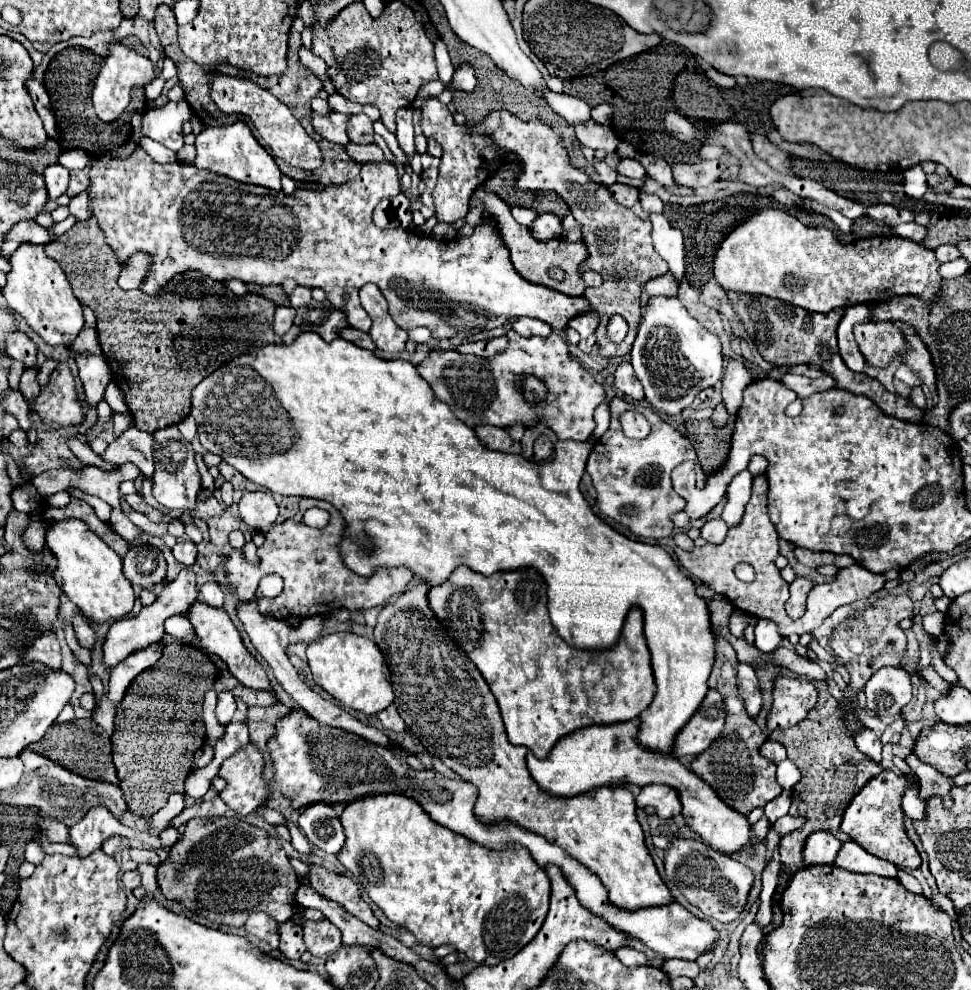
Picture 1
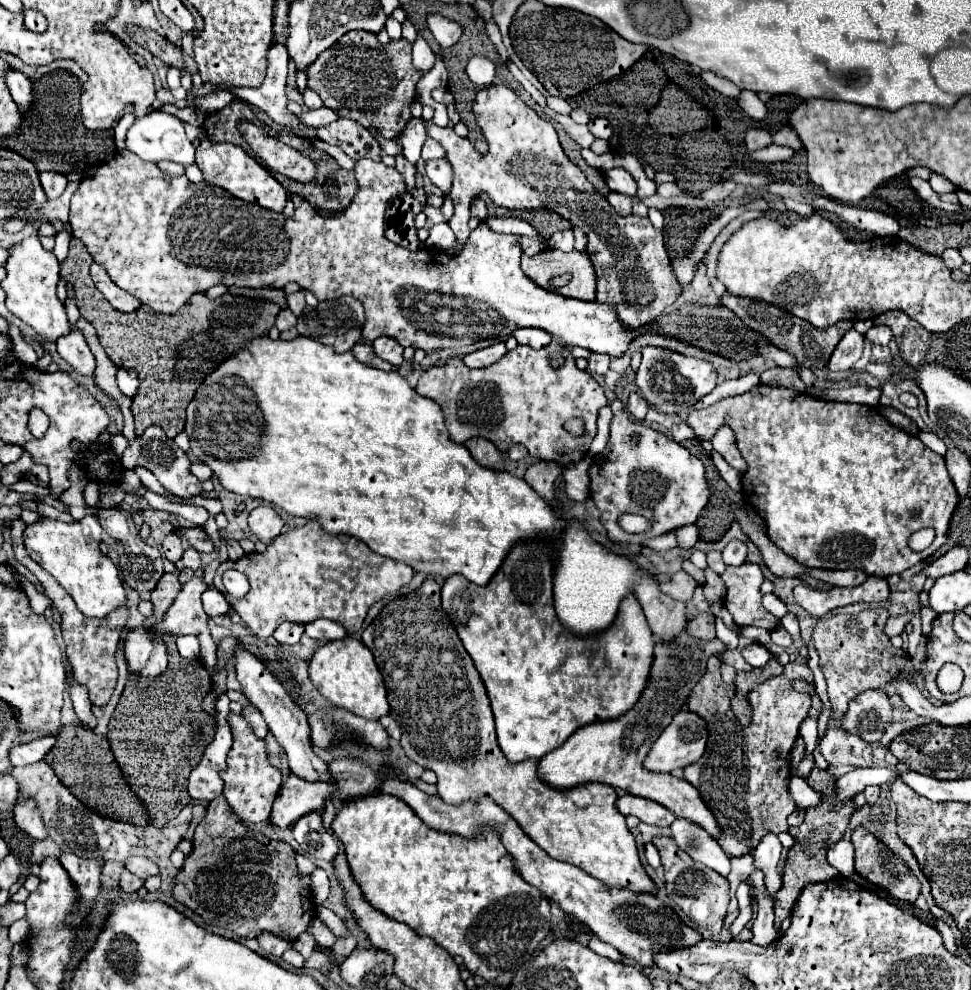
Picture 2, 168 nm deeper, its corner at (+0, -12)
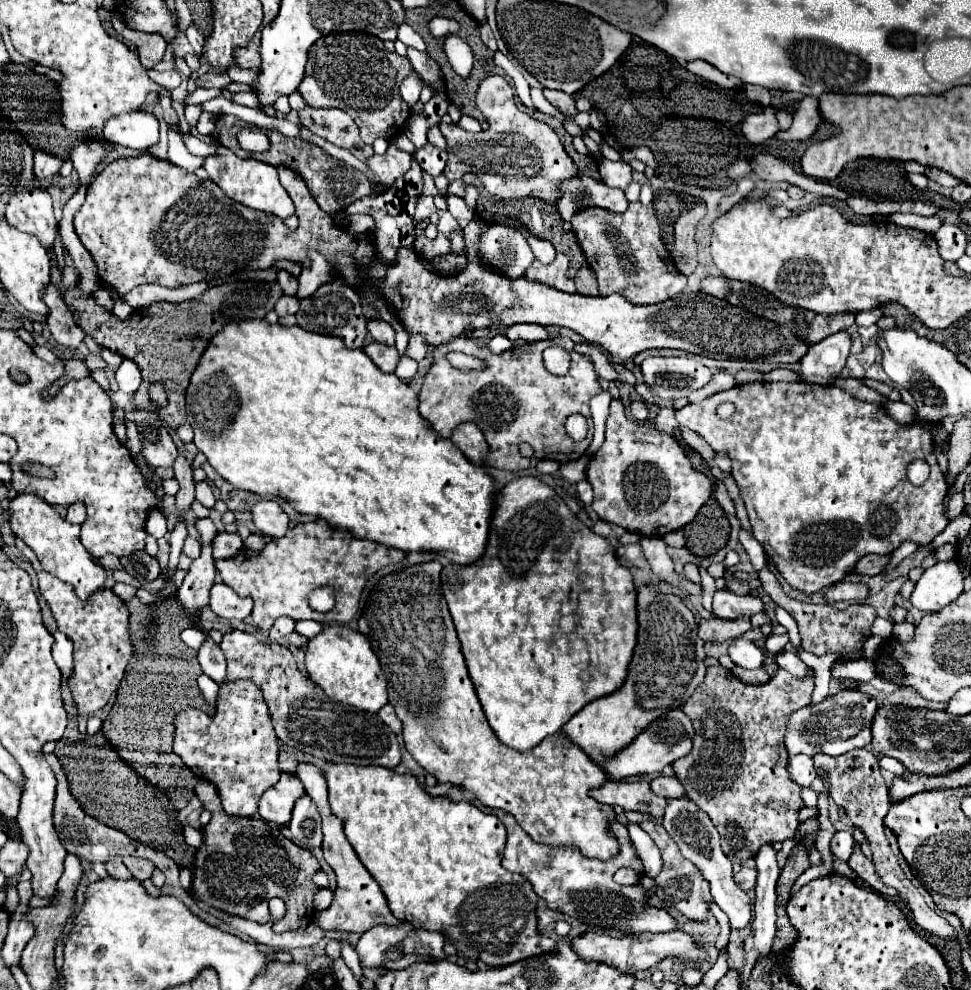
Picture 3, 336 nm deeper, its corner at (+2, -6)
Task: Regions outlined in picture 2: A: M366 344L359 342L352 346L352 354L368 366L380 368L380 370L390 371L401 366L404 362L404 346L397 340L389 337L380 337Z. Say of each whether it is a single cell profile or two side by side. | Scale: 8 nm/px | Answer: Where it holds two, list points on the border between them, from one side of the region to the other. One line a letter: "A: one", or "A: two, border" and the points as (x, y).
A: two, border (372, 345), (372, 350), (379, 357), (395, 367)

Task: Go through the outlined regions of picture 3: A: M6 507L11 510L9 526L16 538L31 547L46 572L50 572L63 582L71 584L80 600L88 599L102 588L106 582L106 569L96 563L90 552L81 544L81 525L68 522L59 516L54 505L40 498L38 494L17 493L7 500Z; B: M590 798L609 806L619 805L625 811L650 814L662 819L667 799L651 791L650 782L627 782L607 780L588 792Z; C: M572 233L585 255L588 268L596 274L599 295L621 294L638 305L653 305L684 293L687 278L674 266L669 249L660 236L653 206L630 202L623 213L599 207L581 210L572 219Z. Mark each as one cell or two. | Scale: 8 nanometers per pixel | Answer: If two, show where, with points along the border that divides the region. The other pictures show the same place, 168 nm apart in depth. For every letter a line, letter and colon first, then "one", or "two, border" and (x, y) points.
A: one
B: one
C: one

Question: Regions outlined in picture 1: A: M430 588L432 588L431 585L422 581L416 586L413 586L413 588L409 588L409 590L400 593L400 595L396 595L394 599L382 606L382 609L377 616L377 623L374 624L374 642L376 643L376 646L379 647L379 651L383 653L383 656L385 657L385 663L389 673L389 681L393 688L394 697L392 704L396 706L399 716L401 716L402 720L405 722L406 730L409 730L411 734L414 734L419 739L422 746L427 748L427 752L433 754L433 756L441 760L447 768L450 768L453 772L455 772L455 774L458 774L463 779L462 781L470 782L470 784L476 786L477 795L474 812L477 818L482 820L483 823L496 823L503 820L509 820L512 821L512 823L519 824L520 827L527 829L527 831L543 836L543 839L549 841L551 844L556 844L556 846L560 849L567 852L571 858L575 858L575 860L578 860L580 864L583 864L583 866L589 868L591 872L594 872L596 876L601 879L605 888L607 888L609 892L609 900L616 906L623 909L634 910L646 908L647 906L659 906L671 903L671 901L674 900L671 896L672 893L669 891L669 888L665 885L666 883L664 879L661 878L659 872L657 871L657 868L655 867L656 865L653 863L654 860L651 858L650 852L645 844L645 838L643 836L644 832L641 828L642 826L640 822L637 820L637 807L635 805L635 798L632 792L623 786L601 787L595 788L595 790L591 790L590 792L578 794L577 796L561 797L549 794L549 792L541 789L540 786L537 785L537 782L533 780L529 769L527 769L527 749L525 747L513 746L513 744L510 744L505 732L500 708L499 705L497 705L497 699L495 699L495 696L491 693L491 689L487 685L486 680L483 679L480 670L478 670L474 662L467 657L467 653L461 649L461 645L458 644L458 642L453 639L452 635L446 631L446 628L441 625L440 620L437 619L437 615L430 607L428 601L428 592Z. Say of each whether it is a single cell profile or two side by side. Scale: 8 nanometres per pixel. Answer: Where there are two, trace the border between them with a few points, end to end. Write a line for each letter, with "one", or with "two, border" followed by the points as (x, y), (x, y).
A: one

